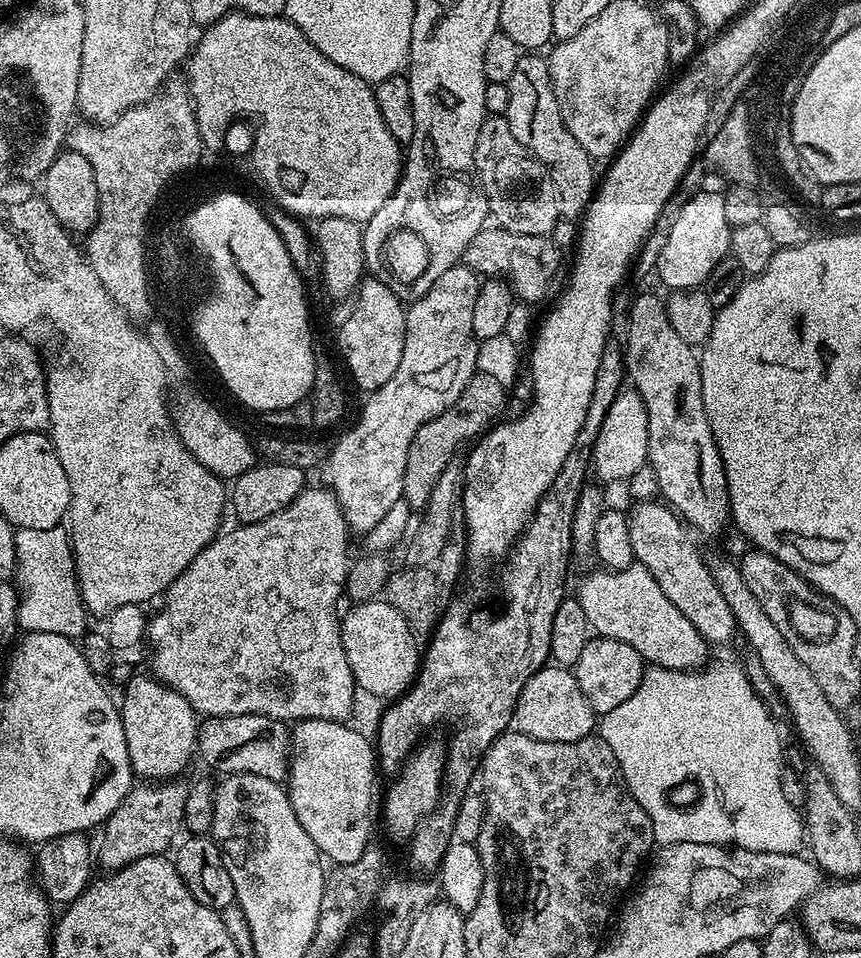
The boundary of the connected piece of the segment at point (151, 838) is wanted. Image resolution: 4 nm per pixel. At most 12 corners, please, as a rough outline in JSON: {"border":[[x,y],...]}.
{"border":[[140,782],[102,825],[109,873],[165,855],[188,788]]}

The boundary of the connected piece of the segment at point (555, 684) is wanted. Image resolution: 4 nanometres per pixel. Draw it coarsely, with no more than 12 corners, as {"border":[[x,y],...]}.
{"border":[[537,670],[515,731],[542,742],[593,735],[597,713],[575,671]]}

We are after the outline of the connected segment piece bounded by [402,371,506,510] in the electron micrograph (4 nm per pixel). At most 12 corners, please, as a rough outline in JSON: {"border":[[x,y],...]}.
{"border":[[477,371],[416,431],[402,499],[424,508],[439,475],[493,427],[506,386]]}

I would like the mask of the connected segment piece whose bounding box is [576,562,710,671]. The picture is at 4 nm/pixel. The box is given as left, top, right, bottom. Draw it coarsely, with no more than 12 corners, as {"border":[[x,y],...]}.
{"border":[[634,562],[584,577],[597,635],[691,671],[708,641]]}

